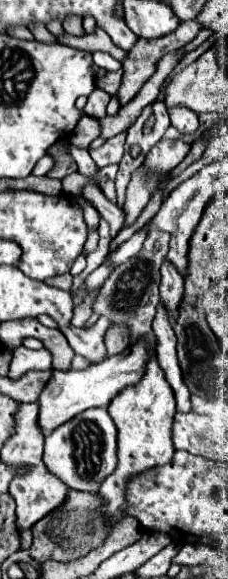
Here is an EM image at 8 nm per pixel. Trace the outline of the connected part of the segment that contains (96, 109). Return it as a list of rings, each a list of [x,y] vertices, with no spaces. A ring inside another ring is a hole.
[[[95,89],[95,91],[89,95],[89,101],[87,101],[83,113],[101,121],[101,119],[107,115],[107,113],[105,113],[105,107],[107,107],[109,99],[111,99],[111,97],[109,97],[103,89]]]

